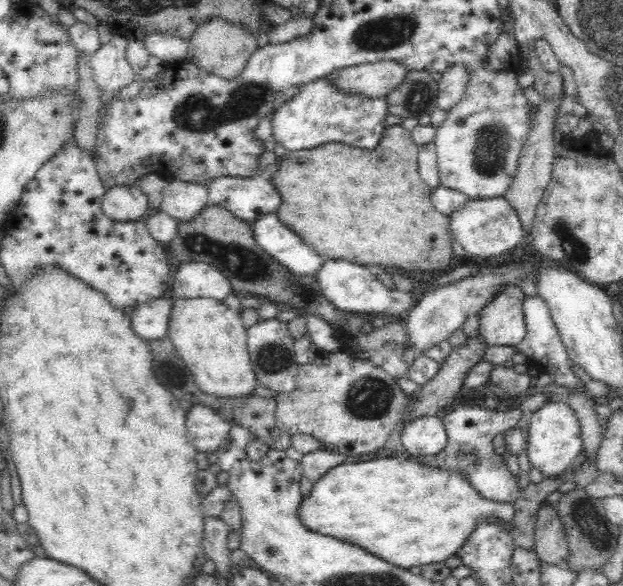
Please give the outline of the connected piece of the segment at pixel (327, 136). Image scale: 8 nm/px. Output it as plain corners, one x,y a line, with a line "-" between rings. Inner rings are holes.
321,78
298,87
289,98
283,100
281,106
274,109
270,126
273,141
275,141
276,145
285,148
286,151
312,149
313,147
325,145
327,142
339,142
371,150
381,142
383,129
387,127
385,124
387,114
384,97
373,99
363,98
358,94
343,94
328,84
326,78

